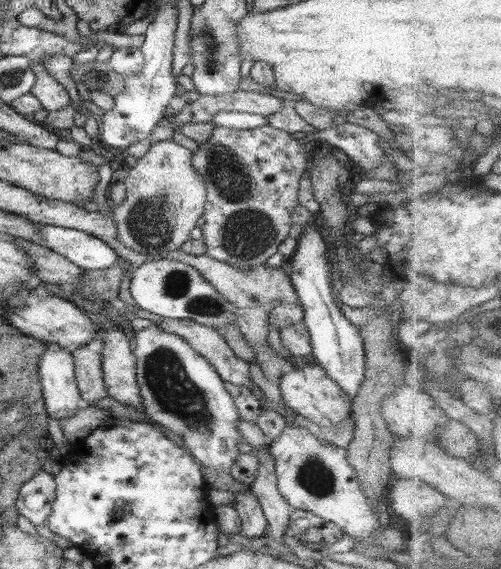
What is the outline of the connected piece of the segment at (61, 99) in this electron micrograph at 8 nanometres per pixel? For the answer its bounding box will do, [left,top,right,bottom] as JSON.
[30,61,72,110]

